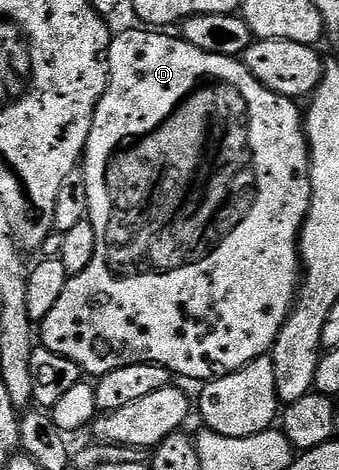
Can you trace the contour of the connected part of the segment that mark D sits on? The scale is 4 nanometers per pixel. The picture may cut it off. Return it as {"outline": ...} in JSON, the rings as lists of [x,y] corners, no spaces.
{"outline":[[[138,28],[139,30],[123,30],[114,35],[111,39],[111,47],[107,50],[107,91],[97,104],[95,115],[93,116],[93,128],[89,134],[87,148],[83,151],[81,159],[81,177],[83,183],[87,185],[87,213],[89,221],[93,224],[97,244],[95,245],[95,255],[85,268],[85,272],[68,277],[67,286],[61,292],[57,304],[48,312],[42,320],[43,329],[42,345],[48,350],[57,352],[66,358],[72,358],[79,366],[80,371],[87,370],[94,376],[102,376],[113,372],[117,368],[125,368],[133,364],[142,362],[152,362],[158,366],[163,366],[172,373],[180,374],[183,378],[203,378],[210,380],[220,374],[226,374],[233,370],[239,370],[247,366],[253,360],[264,357],[274,347],[277,336],[281,328],[287,323],[287,317],[291,314],[291,307],[295,304],[299,283],[301,281],[301,259],[299,257],[299,237],[303,233],[304,223],[307,221],[307,214],[311,208],[311,175],[309,173],[309,147],[305,133],[305,118],[298,110],[296,103],[289,98],[282,98],[279,94],[274,94],[269,88],[262,86],[252,74],[247,71],[239,58],[226,58],[220,54],[210,54],[201,48],[197,48],[193,43],[184,40],[182,37],[170,38],[170,33],[156,32],[151,28]]]}

